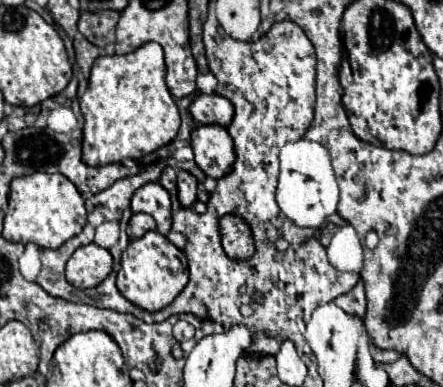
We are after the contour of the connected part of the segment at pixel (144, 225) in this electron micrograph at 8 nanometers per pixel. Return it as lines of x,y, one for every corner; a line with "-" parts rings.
136,213
132,215
130,223
128,223
128,237
130,239
138,239
148,231
156,229
156,221
148,215
148,213

